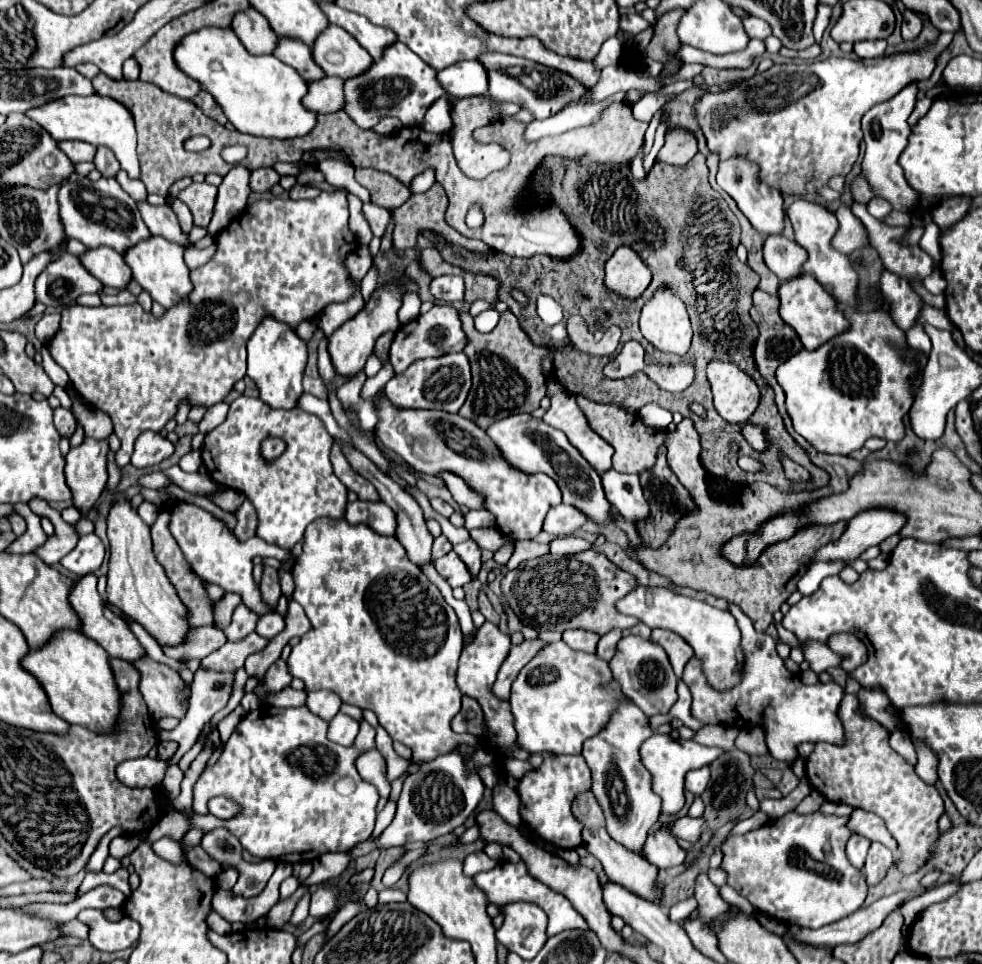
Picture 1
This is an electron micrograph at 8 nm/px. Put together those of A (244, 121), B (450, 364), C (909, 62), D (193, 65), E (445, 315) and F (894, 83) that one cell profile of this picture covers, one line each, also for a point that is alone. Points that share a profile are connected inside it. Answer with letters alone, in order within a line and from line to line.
A D
B
C F
E

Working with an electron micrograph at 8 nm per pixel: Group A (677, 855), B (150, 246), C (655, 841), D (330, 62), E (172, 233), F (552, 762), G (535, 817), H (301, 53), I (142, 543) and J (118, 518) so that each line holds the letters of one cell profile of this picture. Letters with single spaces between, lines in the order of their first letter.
A C
B
D
E
F G
H
I J

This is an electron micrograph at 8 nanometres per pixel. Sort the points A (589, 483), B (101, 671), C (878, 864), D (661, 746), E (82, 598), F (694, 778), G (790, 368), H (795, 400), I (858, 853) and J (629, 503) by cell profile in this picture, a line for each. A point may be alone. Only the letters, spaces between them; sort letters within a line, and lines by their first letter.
A
B
C
D
E
F
G H
I
J

